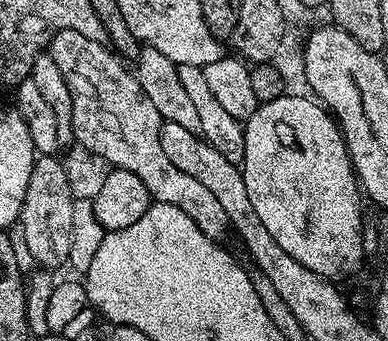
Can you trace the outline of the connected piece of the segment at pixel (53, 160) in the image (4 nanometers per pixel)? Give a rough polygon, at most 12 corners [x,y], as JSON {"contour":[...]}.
{"contour":[[38,156],[19,230],[49,269],[69,260],[73,201],[62,158]]}

